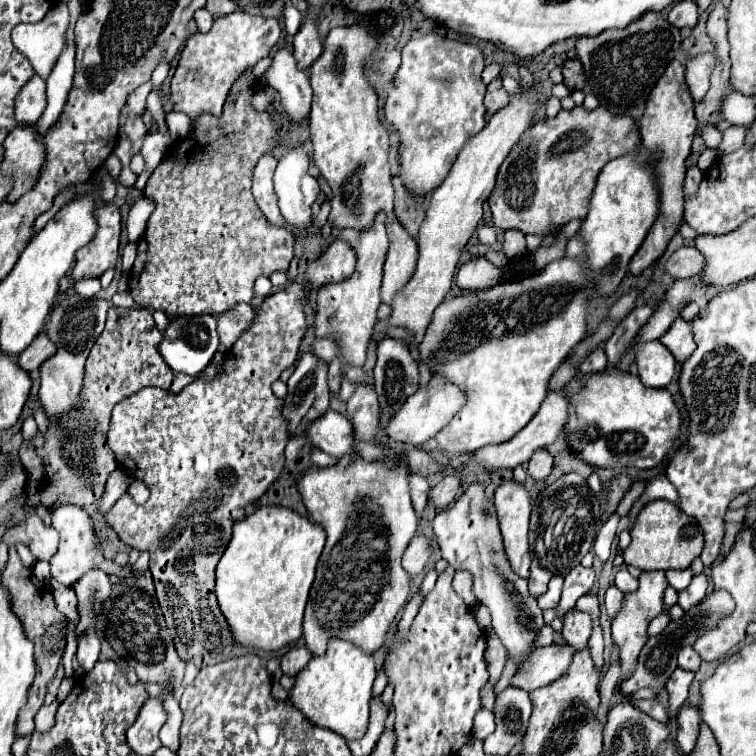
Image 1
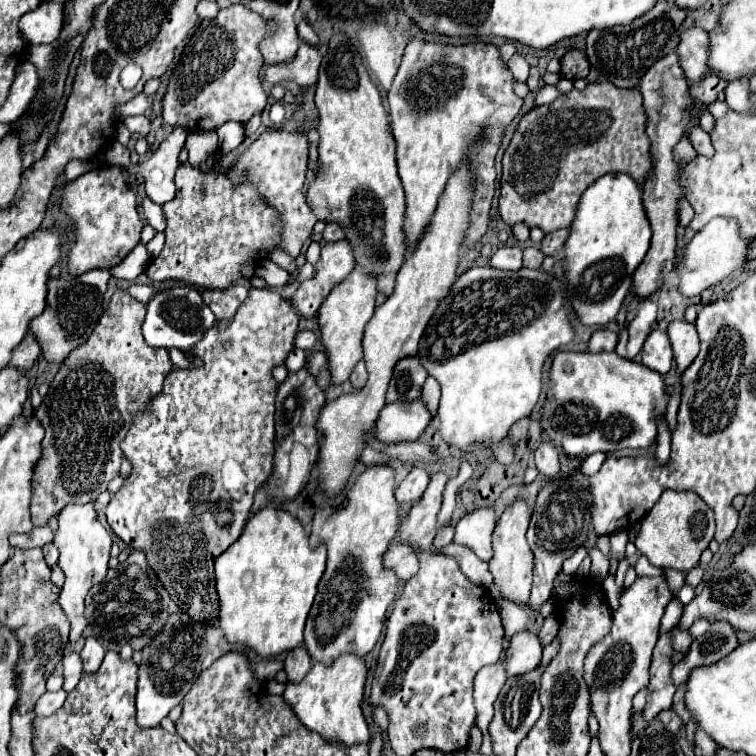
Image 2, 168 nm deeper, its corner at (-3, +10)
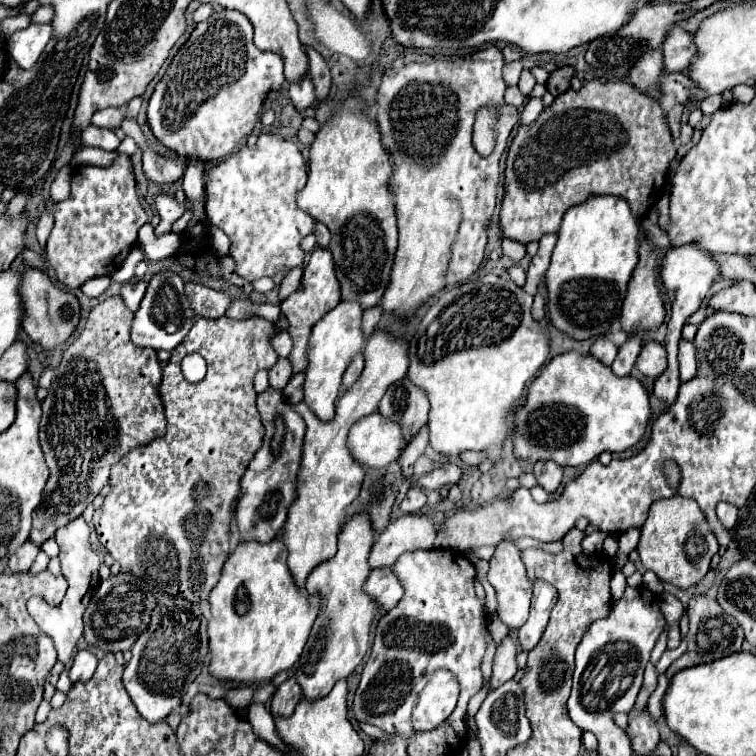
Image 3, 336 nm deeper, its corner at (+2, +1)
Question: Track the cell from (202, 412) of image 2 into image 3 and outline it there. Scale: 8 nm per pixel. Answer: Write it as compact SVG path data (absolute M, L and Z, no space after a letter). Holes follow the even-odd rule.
M257 315L247 319L199 319L187 335L187 341L171 351L171 359L163 369L159 395L165 409L167 433L147 445L131 449L111 467L111 491L93 515L99 541L123 571L135 573L161 593L201 603L219 581L221 567L229 557L231 525L235 521L233 513L241 489L241 477L249 461L261 449L265 435L255 405L257 393L253 389L253 377L259 369L271 369L277 363L277 351L271 345L275 333L277 325ZM189 353L199 353L207 361L207 375L199 383L189 383L183 377L181 361Z

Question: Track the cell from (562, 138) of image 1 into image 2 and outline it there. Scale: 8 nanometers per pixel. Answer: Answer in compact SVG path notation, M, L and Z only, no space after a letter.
M594 82L582 90L570 90L568 94L560 94L550 106L532 108L522 116L508 150L502 160L502 180L500 180L500 216L508 226L518 222L528 224L530 228L540 228L546 234L558 228L570 228L574 220L574 212L582 192L600 176L610 172L624 172L632 176L640 186L648 178L652 170L648 136L644 132L646 116L644 104L638 88L618 88L612 82Z

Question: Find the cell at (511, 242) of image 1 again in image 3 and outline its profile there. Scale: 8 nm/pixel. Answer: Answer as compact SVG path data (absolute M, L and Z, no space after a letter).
M503 239L503 255L513 259L515 263L519 263L525 257L525 245L519 241L513 241L513 239Z

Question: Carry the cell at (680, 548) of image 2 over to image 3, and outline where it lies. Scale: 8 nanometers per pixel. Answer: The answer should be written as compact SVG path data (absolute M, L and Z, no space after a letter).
M675 495L673 499L659 499L651 505L649 517L641 527L637 553L643 567L651 569L661 581L667 581L679 589L695 585L709 571L711 557L717 551L719 551L717 539L711 533L697 501Z

